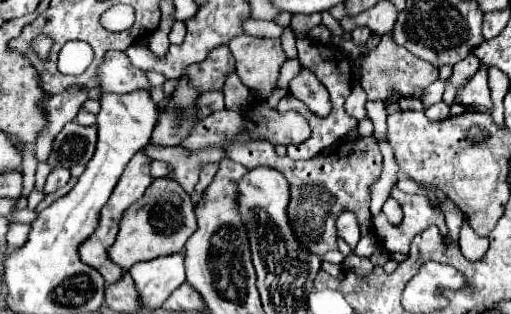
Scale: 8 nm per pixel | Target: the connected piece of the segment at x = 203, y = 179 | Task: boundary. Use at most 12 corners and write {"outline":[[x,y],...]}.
{"outline":[[207,164],[201,170],[195,186],[197,194],[213,182],[217,174],[217,164]]}

